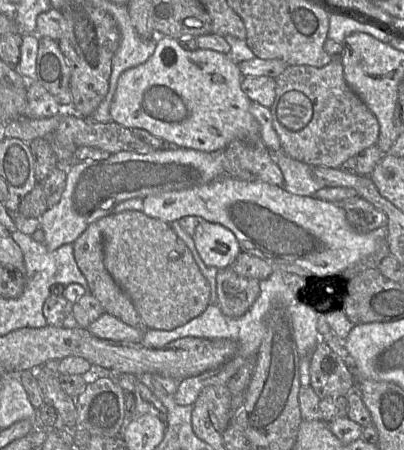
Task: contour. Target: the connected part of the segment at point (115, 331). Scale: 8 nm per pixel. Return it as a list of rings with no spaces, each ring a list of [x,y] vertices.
[[[104,313],[87,328],[90,333],[104,340],[141,344],[144,333],[118,318]]]

